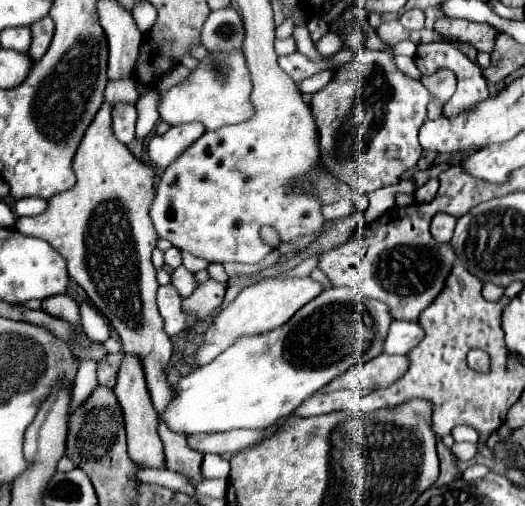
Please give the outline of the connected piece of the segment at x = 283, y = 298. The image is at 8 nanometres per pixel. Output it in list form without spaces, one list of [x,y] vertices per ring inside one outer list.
[[[293,276],[293,278],[267,278],[267,280],[261,280],[261,282],[253,284],[253,286],[247,286],[233,302],[229,302],[229,306],[225,310],[221,310],[213,318],[213,322],[209,324],[209,328],[205,332],[205,342],[195,354],[195,362],[201,364],[201,366],[209,364],[225,348],[229,348],[239,336],[263,334],[263,332],[279,328],[299,308],[303,308],[313,298],[317,298],[321,292],[323,292],[323,286],[317,280],[309,278],[309,276],[305,276],[305,278],[299,278],[299,276]]]

